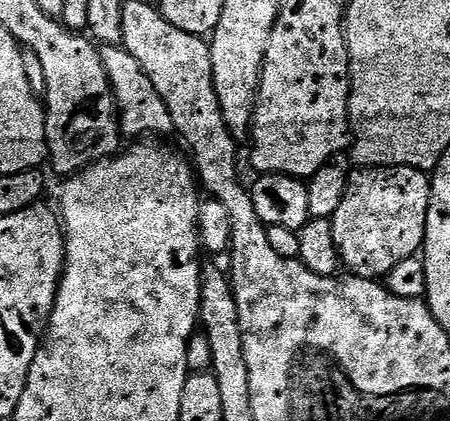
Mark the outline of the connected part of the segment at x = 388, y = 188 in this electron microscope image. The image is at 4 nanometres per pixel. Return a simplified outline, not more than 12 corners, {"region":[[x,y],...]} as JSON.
{"region":[[351,171],[330,220],[353,275],[423,251],[431,177]]}

